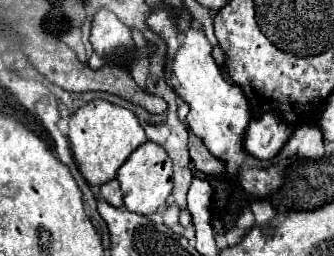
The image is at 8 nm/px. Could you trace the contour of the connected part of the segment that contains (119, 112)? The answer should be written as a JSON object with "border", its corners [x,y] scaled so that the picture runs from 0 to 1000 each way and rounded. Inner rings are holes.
{"border":[[[281,387],[210,449],[204,543],[216,559],[222,613],[246,652],[246,684],[275,723],[311,723],[347,691],[359,645],[389,613],[389,598],[437,551],[437,520],[389,426],[335,410],[311,387]]]}

